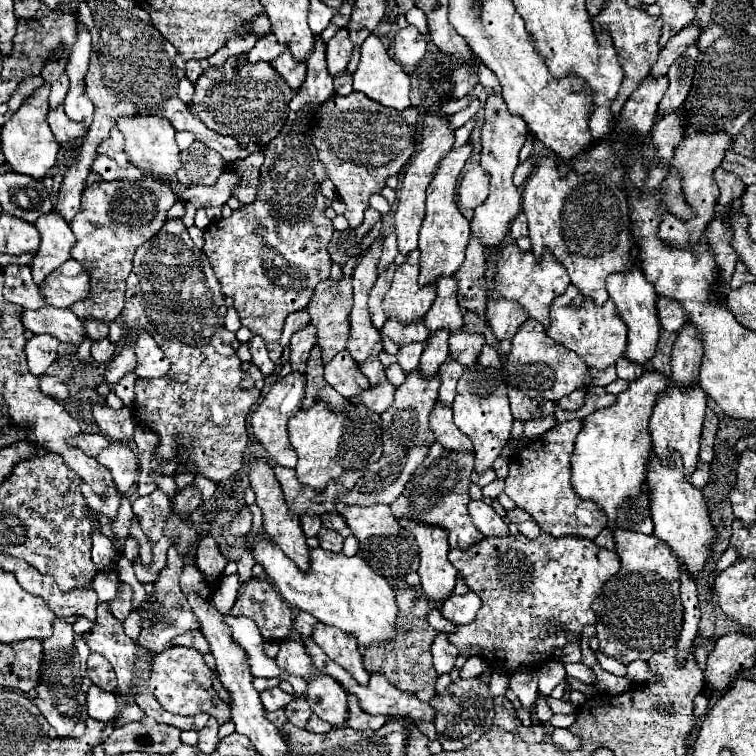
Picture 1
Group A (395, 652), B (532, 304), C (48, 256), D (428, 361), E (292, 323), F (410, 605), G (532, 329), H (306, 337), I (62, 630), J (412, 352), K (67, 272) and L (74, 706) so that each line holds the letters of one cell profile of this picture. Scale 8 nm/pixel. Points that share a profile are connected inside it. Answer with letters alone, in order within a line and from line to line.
A F
B
C
D
E
G
H
I L
J
K

